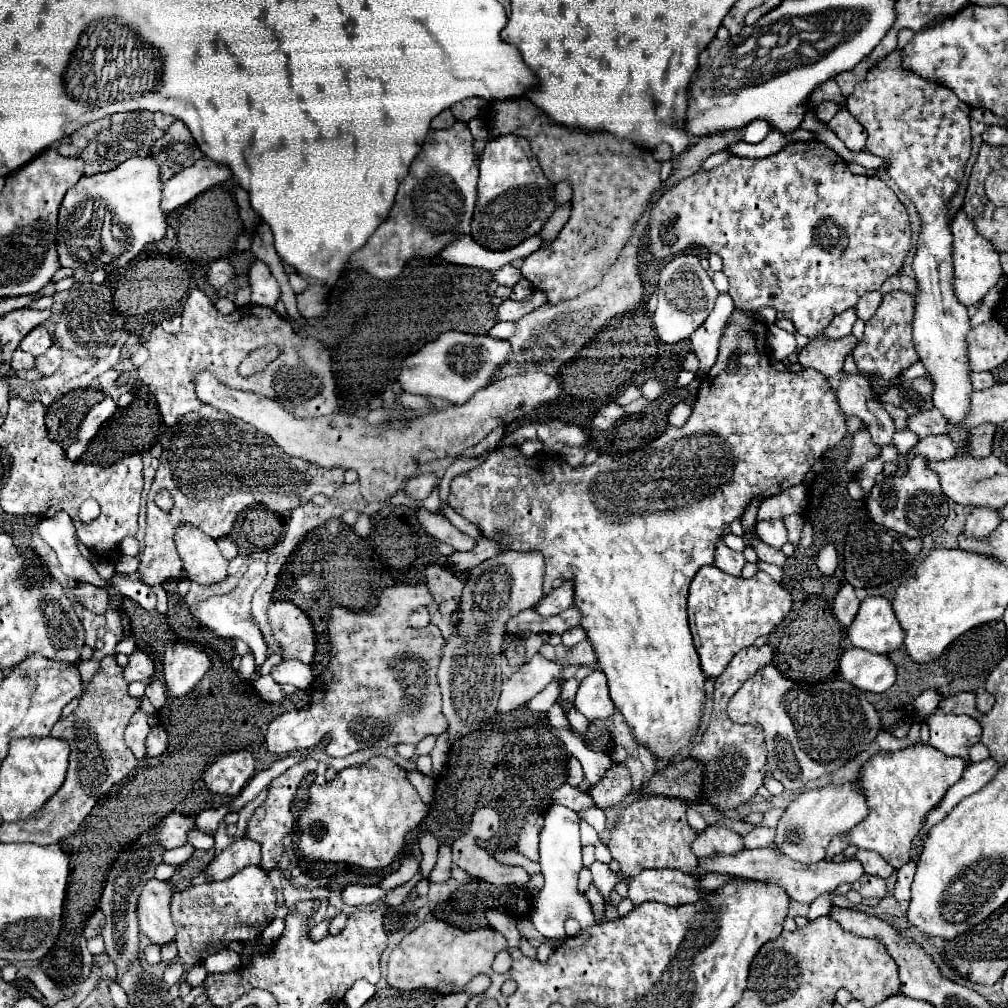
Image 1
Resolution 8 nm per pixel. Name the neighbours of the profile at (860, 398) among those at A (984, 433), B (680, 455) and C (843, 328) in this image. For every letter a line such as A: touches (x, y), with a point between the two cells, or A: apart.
A: apart
B: touches (838, 405)
C: apart

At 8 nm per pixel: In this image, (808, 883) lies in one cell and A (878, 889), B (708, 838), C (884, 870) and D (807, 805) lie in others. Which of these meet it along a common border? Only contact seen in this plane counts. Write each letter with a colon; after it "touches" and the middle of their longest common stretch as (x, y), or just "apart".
A: touches (857, 880)
B: touches (722, 854)
C: touches (860, 863)
D: touches (794, 860)

